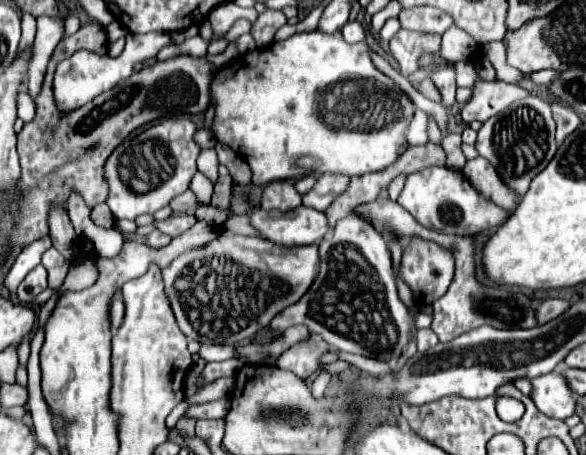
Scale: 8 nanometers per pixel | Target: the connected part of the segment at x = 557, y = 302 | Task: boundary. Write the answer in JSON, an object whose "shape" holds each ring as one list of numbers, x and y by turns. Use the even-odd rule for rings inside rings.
{"shape":[[548,298,544,300,540,306,538,306,538,318,540,318,540,324,544,322,550,322,554,318,558,318,560,314,564,314,568,310,568,300,562,300,562,298]]}

